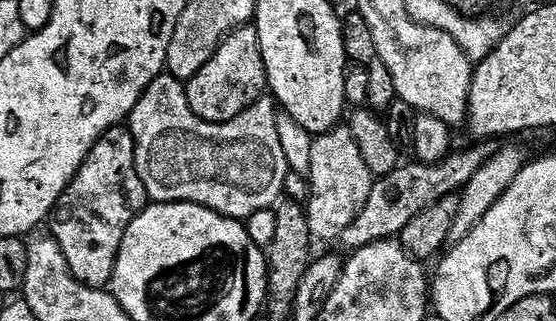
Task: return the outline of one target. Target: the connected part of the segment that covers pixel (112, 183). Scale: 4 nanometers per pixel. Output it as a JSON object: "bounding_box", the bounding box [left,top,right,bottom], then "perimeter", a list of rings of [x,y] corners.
{"bounding_box":[48,123,147,287],"perimeter":[[[119,123],[105,129],[48,214],[49,236],[60,247],[64,263],[68,263],[68,271],[76,280],[95,287],[109,286],[120,239],[128,223],[147,204],[144,183],[136,175],[134,140],[129,128]]]}

